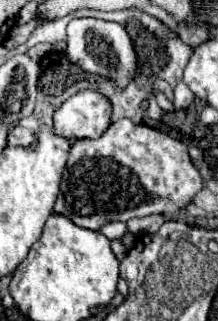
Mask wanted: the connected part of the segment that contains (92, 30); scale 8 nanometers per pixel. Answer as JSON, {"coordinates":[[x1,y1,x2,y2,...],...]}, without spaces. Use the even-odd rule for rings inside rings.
{"coordinates":[[92,17,70,19,66,55,74,65,80,65,84,71,104,75,104,77,116,81,116,85,120,89,124,85,128,85,128,81,132,79,132,73,138,69,136,53,134,53,134,47,132,47,132,41,130,41,126,29,120,23,92,19]]}

